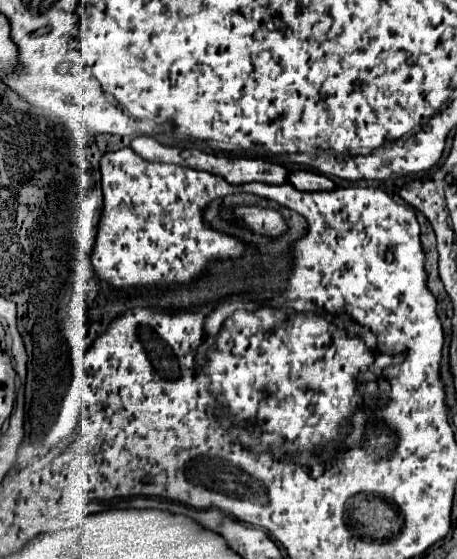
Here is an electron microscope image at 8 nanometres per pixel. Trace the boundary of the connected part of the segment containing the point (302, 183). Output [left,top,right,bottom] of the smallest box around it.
[289,171,335,191]

